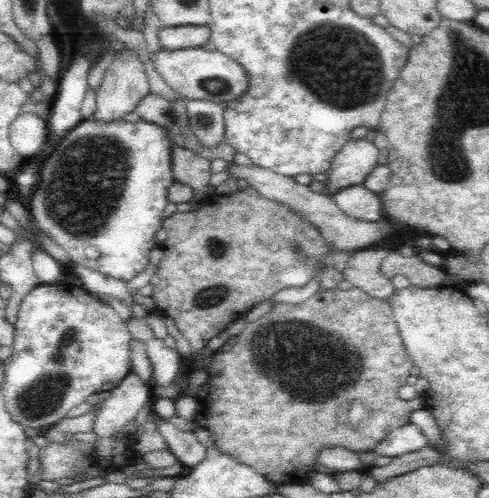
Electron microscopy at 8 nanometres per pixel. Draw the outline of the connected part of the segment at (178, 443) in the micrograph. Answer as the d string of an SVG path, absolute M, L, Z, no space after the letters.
M160 416L154 418L154 425L164 437L168 448L176 455L178 463L193 467L204 460L208 447L195 437L194 432L178 429Z

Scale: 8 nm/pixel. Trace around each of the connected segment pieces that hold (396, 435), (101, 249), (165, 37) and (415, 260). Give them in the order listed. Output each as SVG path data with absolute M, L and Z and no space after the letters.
M404 424L388 433L374 448L380 456L396 456L402 453L420 450L427 445L422 431L414 424Z
M84 119L80 124L71 129L72 130L68 131L68 134L62 138L60 144L54 148L50 156L43 160L35 189L29 200L30 206L28 213L38 224L38 227L42 229L44 234L50 234L49 237L68 252L68 255L72 257L72 262L127 283L138 273L142 272L149 264L148 254L150 254L152 248L156 247L156 241L154 241L156 232L158 232L160 228L163 228L163 224L161 224L161 221L163 221L162 214L169 204L167 192L171 184L175 181L170 170L170 168L172 168L171 151L175 145L164 127L160 127L158 124L153 124L143 119L138 120L138 122L125 122L121 120L116 120L116 122L99 122L98 120Z
M186 25L179 27L161 27L157 33L159 46L164 50L174 52L184 48L198 48L209 40L210 29L208 25Z
M395 250L390 253L382 261L380 271L390 279L404 274L410 279L411 286L420 288L438 287L448 275L445 269L424 262L411 250Z

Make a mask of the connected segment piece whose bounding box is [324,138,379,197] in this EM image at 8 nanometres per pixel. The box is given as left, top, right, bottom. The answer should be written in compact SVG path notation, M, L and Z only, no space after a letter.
M366 138L359 140L351 139L332 159L330 168L325 172L327 179L324 180L325 190L332 197L342 188L348 188L354 184L363 184L368 173L377 165L379 150Z

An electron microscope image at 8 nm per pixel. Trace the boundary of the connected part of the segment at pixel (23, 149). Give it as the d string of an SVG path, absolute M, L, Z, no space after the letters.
M36 112L21 113L9 129L12 147L23 158L36 156L49 136L48 118L44 120Z

